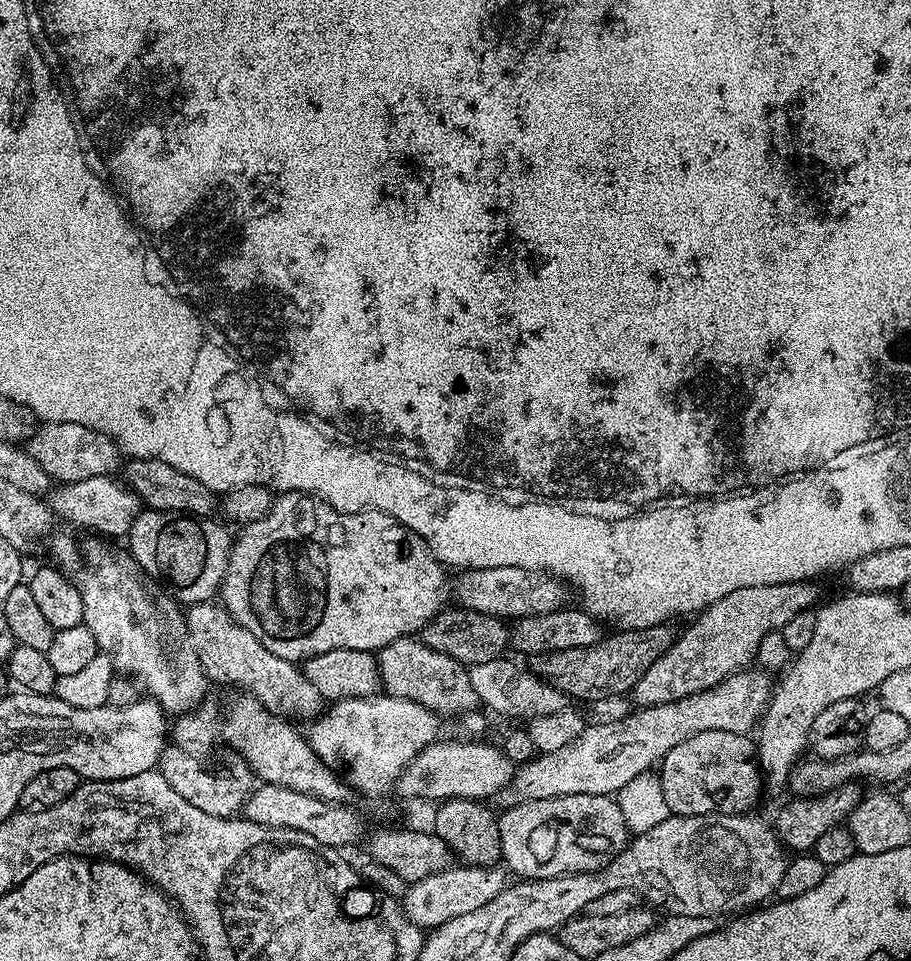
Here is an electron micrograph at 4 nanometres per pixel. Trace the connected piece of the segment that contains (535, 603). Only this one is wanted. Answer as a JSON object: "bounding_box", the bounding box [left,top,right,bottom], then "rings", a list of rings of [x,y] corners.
{"bounding_box":[454,568,569,622],"rings":[[[466,568],[457,576],[460,577],[454,580],[454,600],[459,607],[499,616],[505,622],[515,622],[523,616],[556,612],[569,603],[569,585],[559,576],[538,572],[534,568]]]}

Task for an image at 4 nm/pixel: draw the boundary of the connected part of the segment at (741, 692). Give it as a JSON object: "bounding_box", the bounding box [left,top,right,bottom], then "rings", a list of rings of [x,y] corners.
{"bounding_box":[495,671,774,810],"rings":[[[752,671],[735,672],[705,692],[690,694],[668,704],[641,707],[613,724],[589,723],[574,742],[553,752],[533,755],[519,765],[512,773],[512,781],[496,793],[495,807],[503,810],[513,808],[515,804],[566,794],[612,796],[626,786],[630,778],[659,765],[678,742],[686,742],[686,738],[694,738],[694,734],[706,730],[751,733],[764,719],[764,711],[774,691],[774,680],[769,673]]]}

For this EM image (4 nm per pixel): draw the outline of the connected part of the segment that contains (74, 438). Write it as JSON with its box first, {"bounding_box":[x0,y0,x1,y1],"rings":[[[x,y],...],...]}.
{"bounding_box":[26,422,122,484],"rings":[[[47,422],[41,423],[37,427],[36,433],[26,444],[28,453],[38,462],[48,474],[52,476],[53,481],[60,484],[73,484],[74,482],[86,482],[86,478],[98,478],[99,476],[112,476],[119,473],[122,468],[122,449],[115,440],[112,440],[106,434],[98,430],[90,430],[90,426],[78,426],[78,422]]]}

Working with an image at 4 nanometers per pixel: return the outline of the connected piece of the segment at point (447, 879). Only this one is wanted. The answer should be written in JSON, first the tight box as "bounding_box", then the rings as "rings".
{"bounding_box":[402,866,506,930],"rings":[[[449,866],[438,874],[430,874],[421,880],[411,881],[405,887],[402,897],[404,912],[412,924],[423,930],[431,930],[442,926],[442,922],[450,922],[450,918],[458,918],[458,914],[468,914],[478,906],[490,902],[490,898],[498,898],[500,891],[506,887],[506,872],[503,867],[474,868],[471,866]]]}

